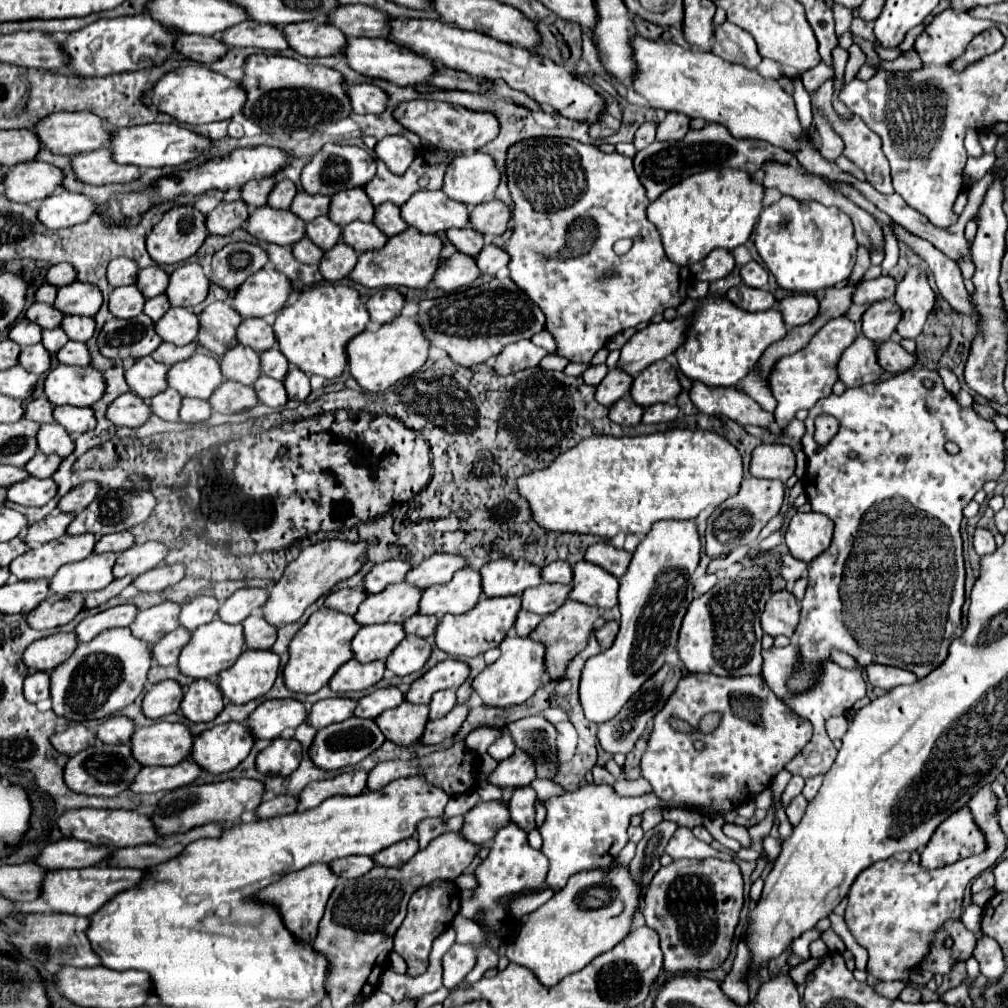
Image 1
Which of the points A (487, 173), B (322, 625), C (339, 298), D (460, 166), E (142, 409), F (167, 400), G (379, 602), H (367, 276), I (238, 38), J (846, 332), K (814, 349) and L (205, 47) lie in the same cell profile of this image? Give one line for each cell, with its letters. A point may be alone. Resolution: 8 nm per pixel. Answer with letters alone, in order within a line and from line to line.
A D
B
C
E
F
G
H
I
J K
L

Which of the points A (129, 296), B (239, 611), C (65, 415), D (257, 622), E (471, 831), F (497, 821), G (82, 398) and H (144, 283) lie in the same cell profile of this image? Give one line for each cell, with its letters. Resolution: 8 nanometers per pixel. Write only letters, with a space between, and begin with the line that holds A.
A
B
C
D
E F
G
H

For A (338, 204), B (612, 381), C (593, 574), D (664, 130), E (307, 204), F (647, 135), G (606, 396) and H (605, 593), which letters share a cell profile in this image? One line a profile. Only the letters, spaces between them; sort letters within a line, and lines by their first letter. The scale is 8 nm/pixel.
A
B G
C H
D
E
F

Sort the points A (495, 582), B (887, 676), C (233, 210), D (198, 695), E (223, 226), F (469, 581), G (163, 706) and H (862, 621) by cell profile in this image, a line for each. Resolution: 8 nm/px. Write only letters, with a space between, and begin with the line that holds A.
A
B
C E
D
F
G
H

